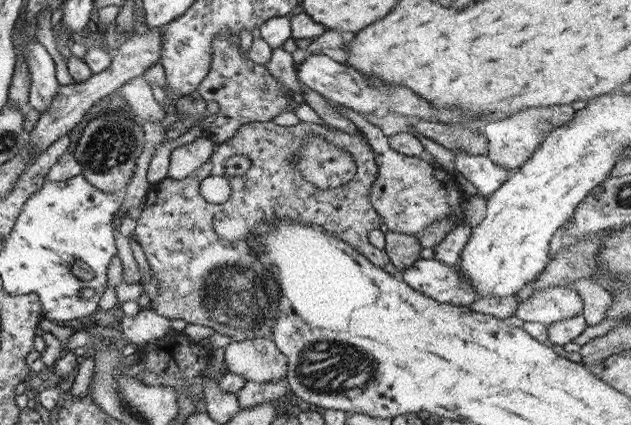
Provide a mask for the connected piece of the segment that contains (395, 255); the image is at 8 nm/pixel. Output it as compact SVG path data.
M388 230L386 235L386 249L389 261L397 268L397 275L400 271L406 270L420 258L423 250L420 245L419 235L405 235L404 233L394 233Z

